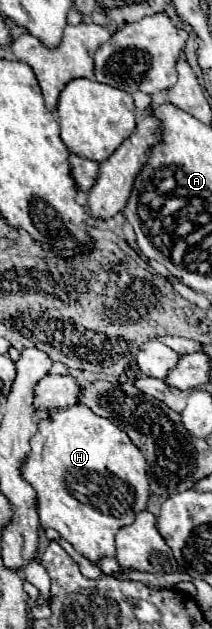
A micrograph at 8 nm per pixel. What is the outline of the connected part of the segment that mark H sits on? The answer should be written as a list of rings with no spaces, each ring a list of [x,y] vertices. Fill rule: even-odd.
[[[81,403],[53,411],[49,417],[41,419],[37,433],[31,439],[31,453],[21,465],[23,479],[37,493],[37,515],[43,529],[55,529],[65,541],[69,541],[75,551],[79,551],[89,561],[99,561],[103,557],[115,557],[115,533],[123,525],[131,525],[135,515],[145,509],[151,493],[147,491],[147,463],[141,451],[131,443],[131,439],[115,427],[109,419],[95,415],[89,407]]]

